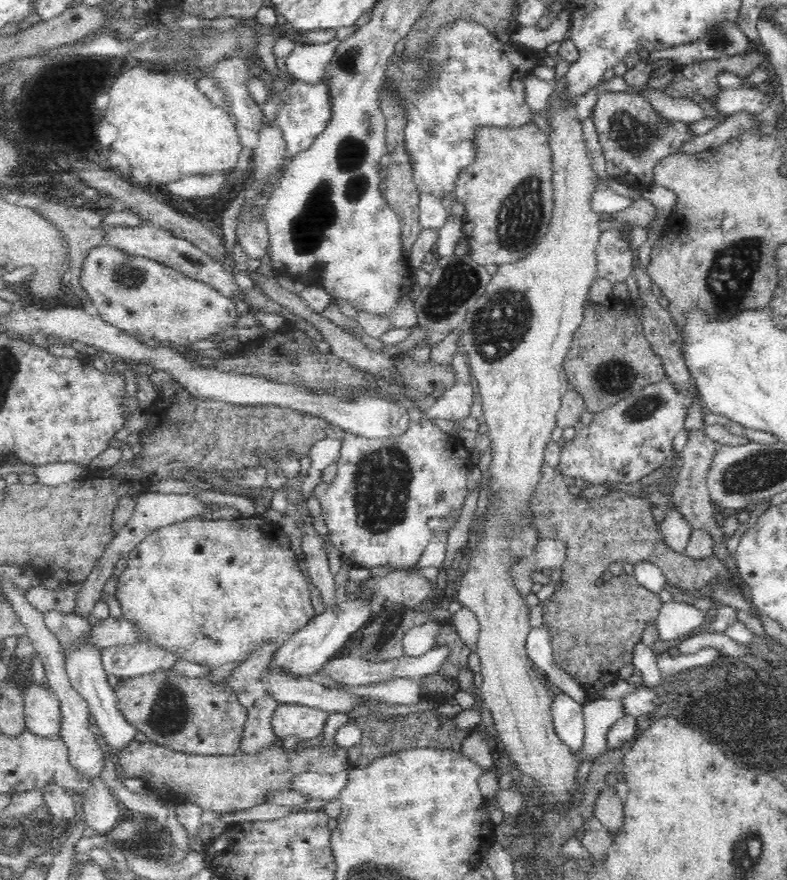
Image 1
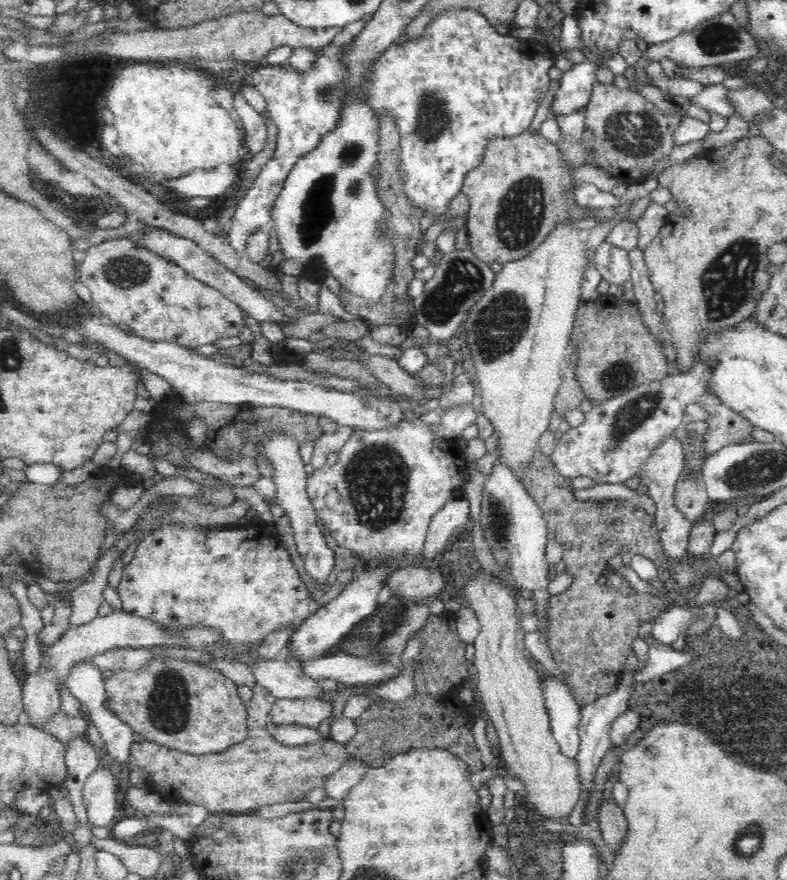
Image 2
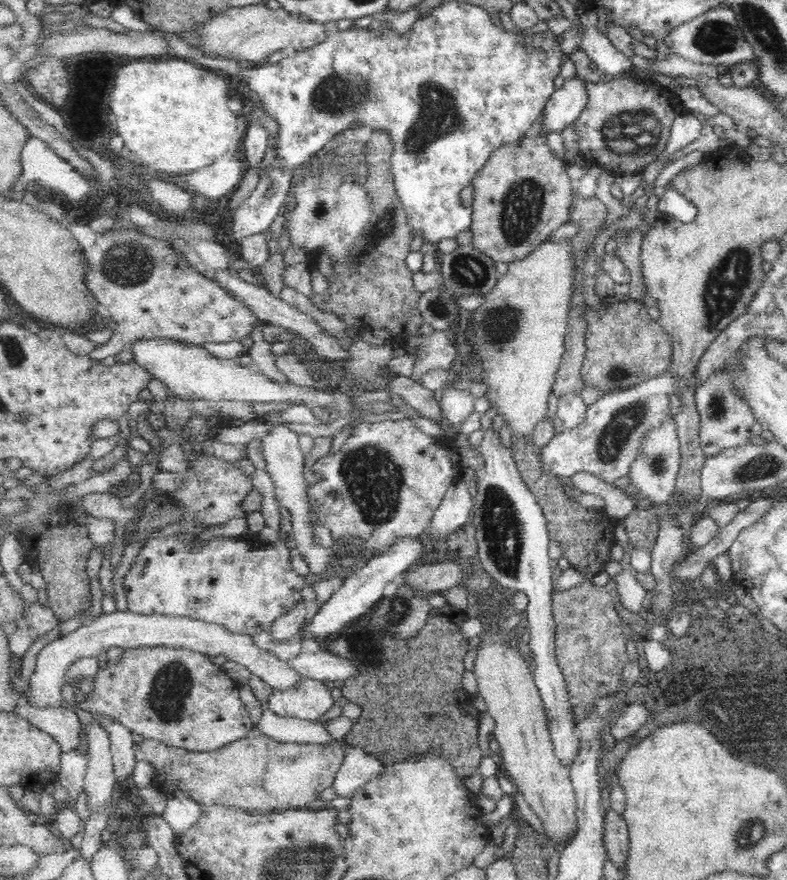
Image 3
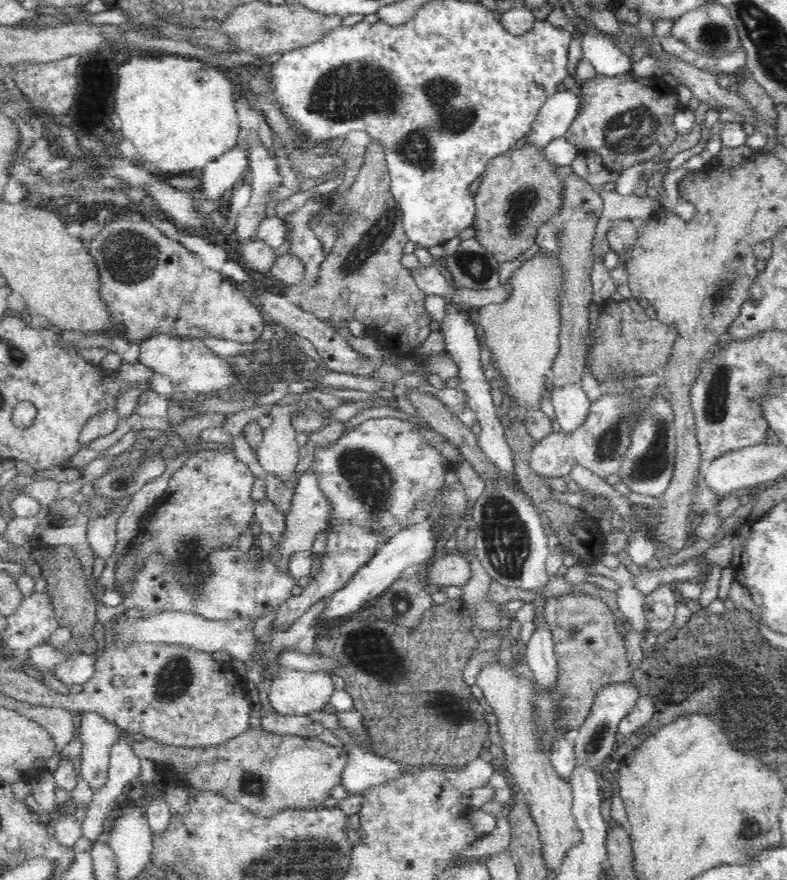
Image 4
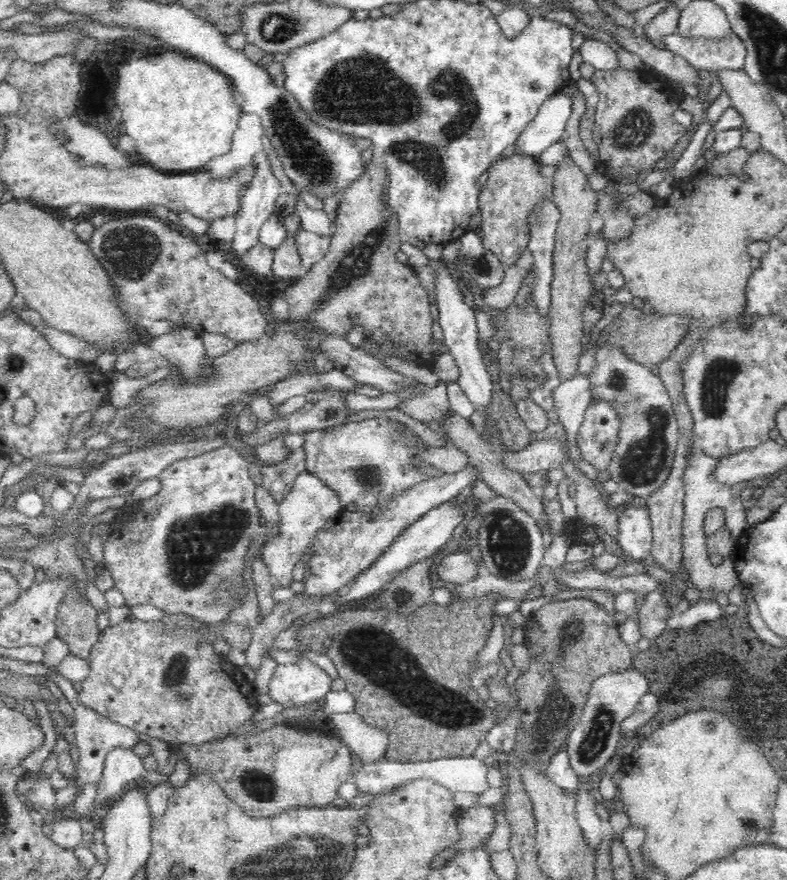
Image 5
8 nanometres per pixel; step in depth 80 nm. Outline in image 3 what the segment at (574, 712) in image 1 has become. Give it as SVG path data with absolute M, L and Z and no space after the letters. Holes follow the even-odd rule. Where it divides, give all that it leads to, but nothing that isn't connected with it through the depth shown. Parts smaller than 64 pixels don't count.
M493 429L484 434L484 439L479 447L479 452L485 460L484 472L480 474L479 486L475 496L474 521L476 529L478 552L477 558L482 561L482 566L488 574L493 576L496 587L506 588L512 591L522 590L529 598L527 607L527 623L530 625L530 649L534 655L533 662L536 663L534 679L538 686L541 700L549 719L549 731L554 743L554 753L562 761L562 765L572 767L576 756L579 754L579 738L574 735L577 727L573 710L568 695L568 686L565 682L562 669L555 660L555 633L556 624L552 615L552 567L548 557L549 530L547 520L542 507L537 503L536 497L530 492L526 483L522 480L518 465L513 457L513 450L500 446L500 438Z

